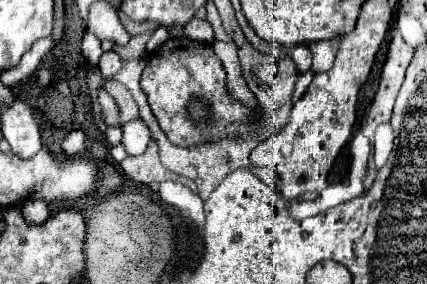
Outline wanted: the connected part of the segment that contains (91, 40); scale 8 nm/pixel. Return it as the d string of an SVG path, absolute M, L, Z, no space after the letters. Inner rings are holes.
M86 32L84 40L82 40L82 54L88 60L88 64L92 64L92 66L98 64L100 56L102 56L102 40L96 34Z

